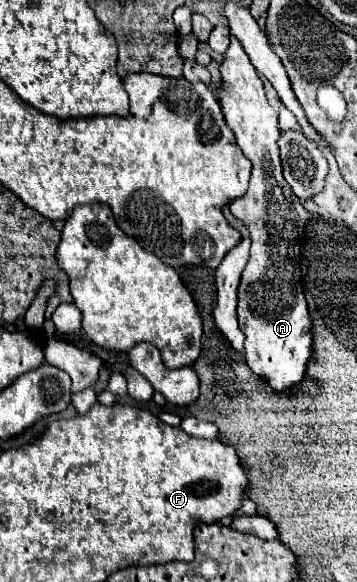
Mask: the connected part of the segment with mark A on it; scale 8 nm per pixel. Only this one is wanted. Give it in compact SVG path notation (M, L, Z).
M231 38L231 46L225 52L221 76L225 86L225 92L221 94L221 108L227 126L235 132L237 146L253 164L249 190L229 204L231 214L247 226L253 242L251 258L239 284L237 308L239 326L247 336L245 360L247 366L257 376L265 378L275 390L285 390L301 382L305 364L311 358L311 318L303 296L299 260L305 226L313 216L307 214L301 204L295 204L295 200L287 202L287 208L283 210L283 200L279 200L279 194L287 194L285 188L289 186L285 186L281 176L281 160L277 150L281 130L277 124L277 112L269 106L263 82L237 38Z

